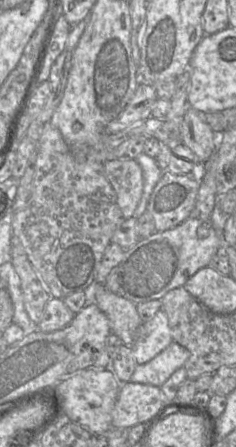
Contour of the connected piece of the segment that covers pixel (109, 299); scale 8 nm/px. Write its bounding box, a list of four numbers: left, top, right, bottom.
[96,283,141,346]

